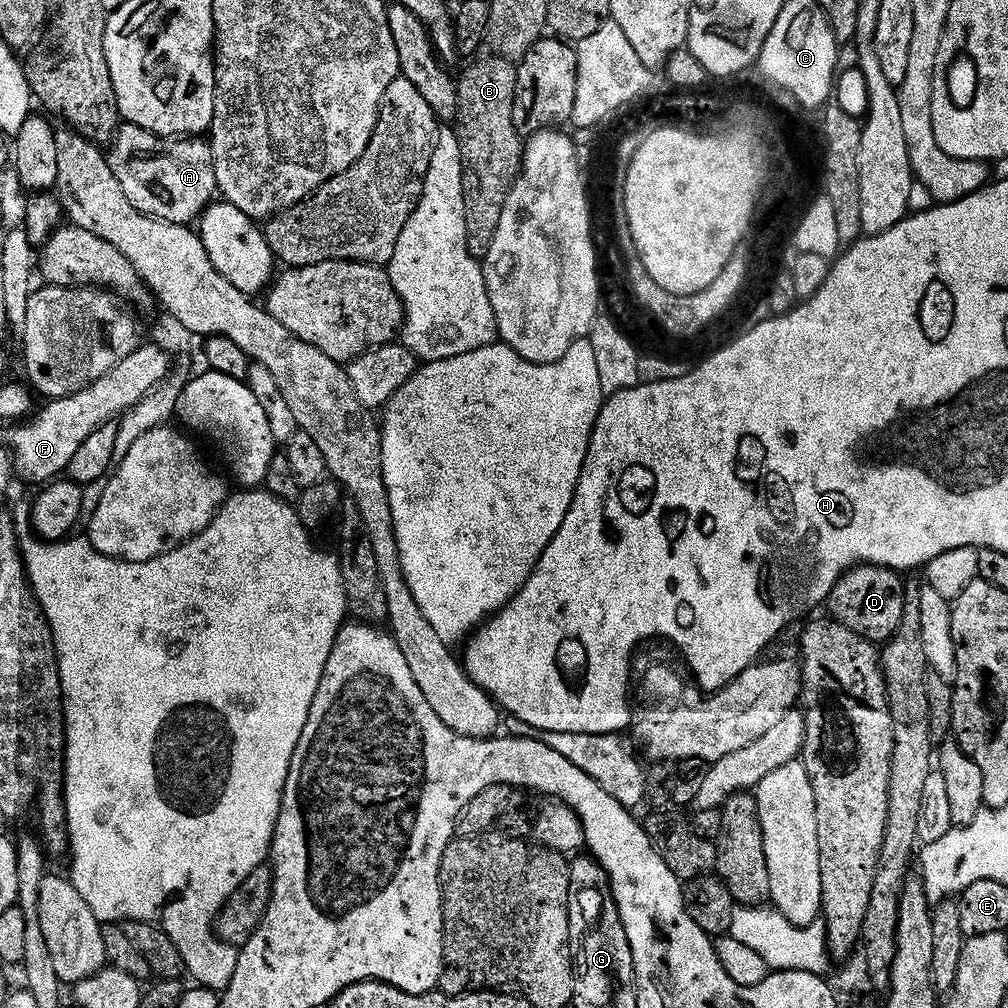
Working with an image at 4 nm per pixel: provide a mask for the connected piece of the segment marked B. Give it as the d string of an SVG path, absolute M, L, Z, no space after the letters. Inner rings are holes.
M495 54L489 60L477 59L473 68L459 77L460 115L458 135L464 163L464 197L466 198L466 234L468 249L477 258L490 250L494 234L502 222L506 198L524 170L525 141L514 128L517 65Z

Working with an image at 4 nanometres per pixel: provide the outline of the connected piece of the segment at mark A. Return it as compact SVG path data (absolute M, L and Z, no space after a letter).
M124 122L107 157L114 178L118 178L118 186L122 186L122 194L126 194L132 205L147 216L188 226L199 221L209 204L217 199L214 154L207 139L155 136Z

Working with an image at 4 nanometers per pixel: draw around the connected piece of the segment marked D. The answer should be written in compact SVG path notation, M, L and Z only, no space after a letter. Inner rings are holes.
M857 564L851 568L845 576L834 586L834 590L829 594L826 601L826 608L829 608L831 619L837 620L842 626L854 630L864 640L871 644L883 646L892 639L892 636L902 626L904 617L904 601L906 599L906 583L899 571L894 568L879 568L876 564Z

